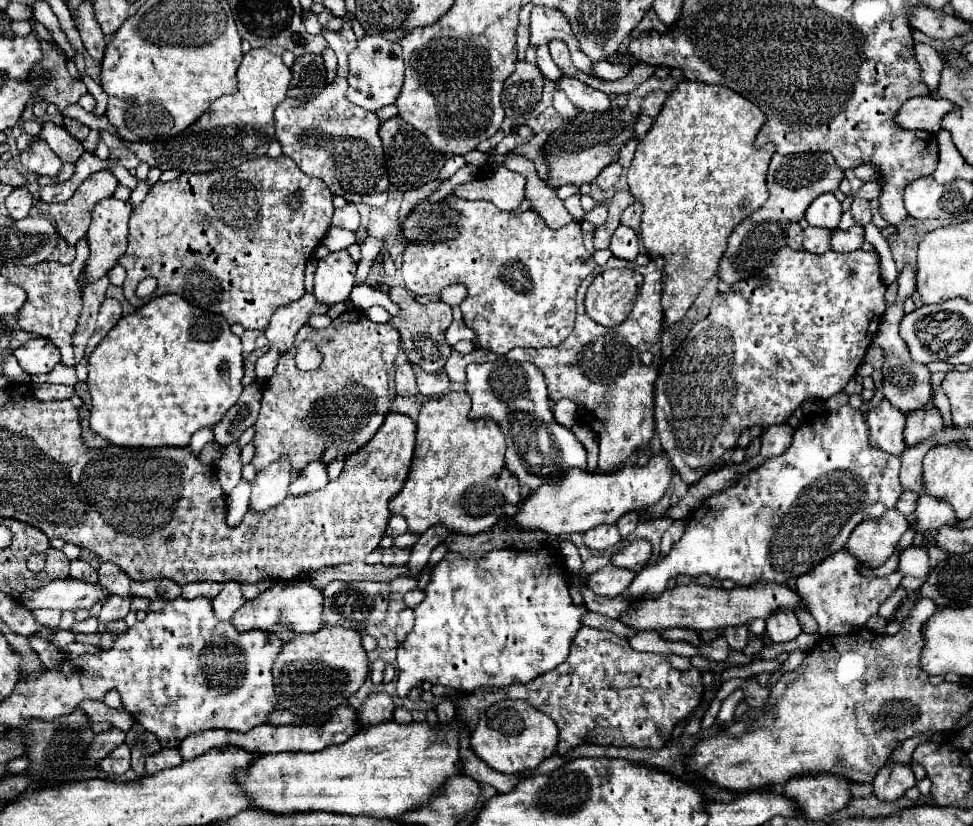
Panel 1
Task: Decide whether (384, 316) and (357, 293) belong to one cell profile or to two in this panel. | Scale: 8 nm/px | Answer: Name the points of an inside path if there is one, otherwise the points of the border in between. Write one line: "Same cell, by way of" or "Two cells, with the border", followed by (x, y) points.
Two cells, with the border (364, 311), (369, 310), (369, 308), (372, 308), (373, 306), (382, 306), (391, 313), (392, 317)

